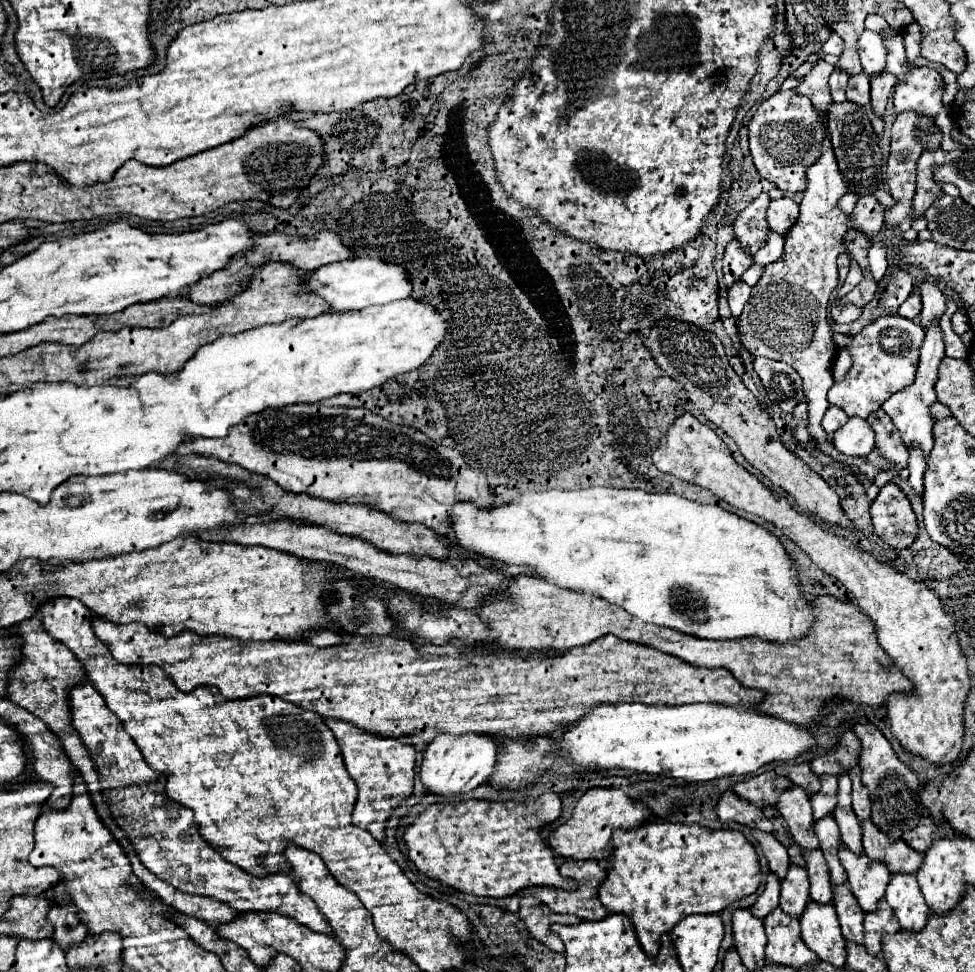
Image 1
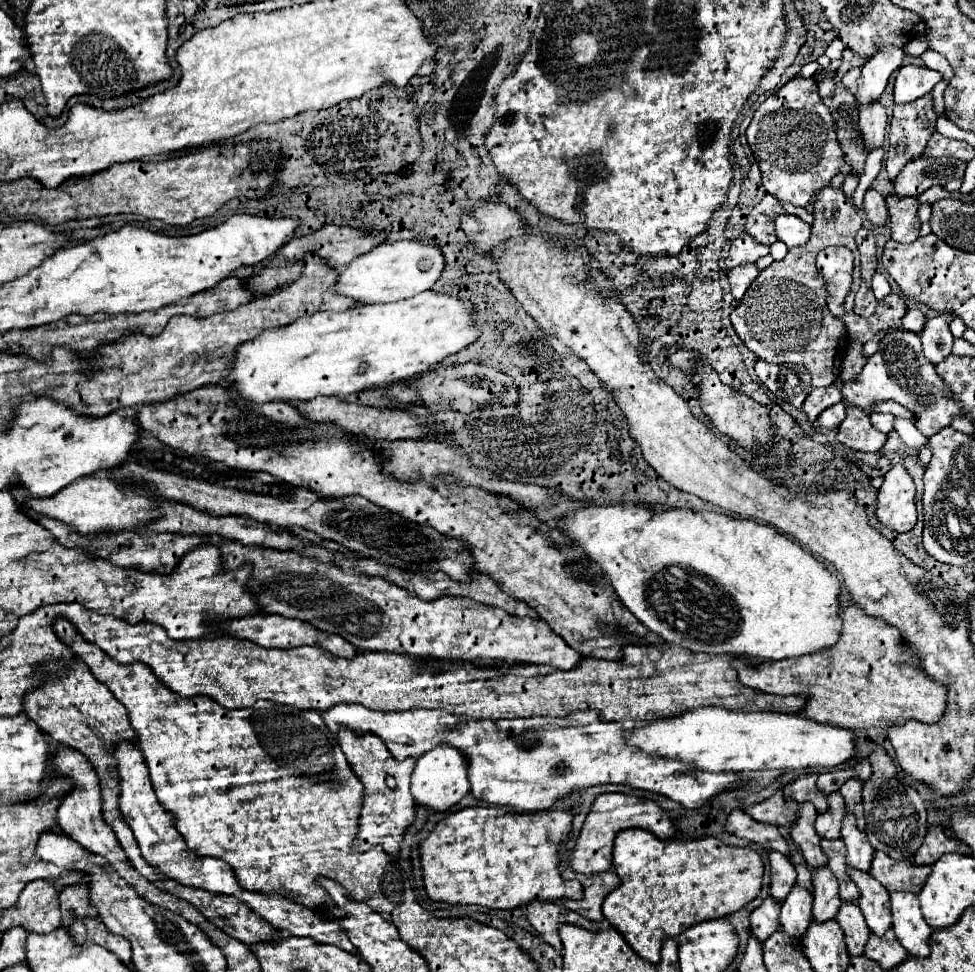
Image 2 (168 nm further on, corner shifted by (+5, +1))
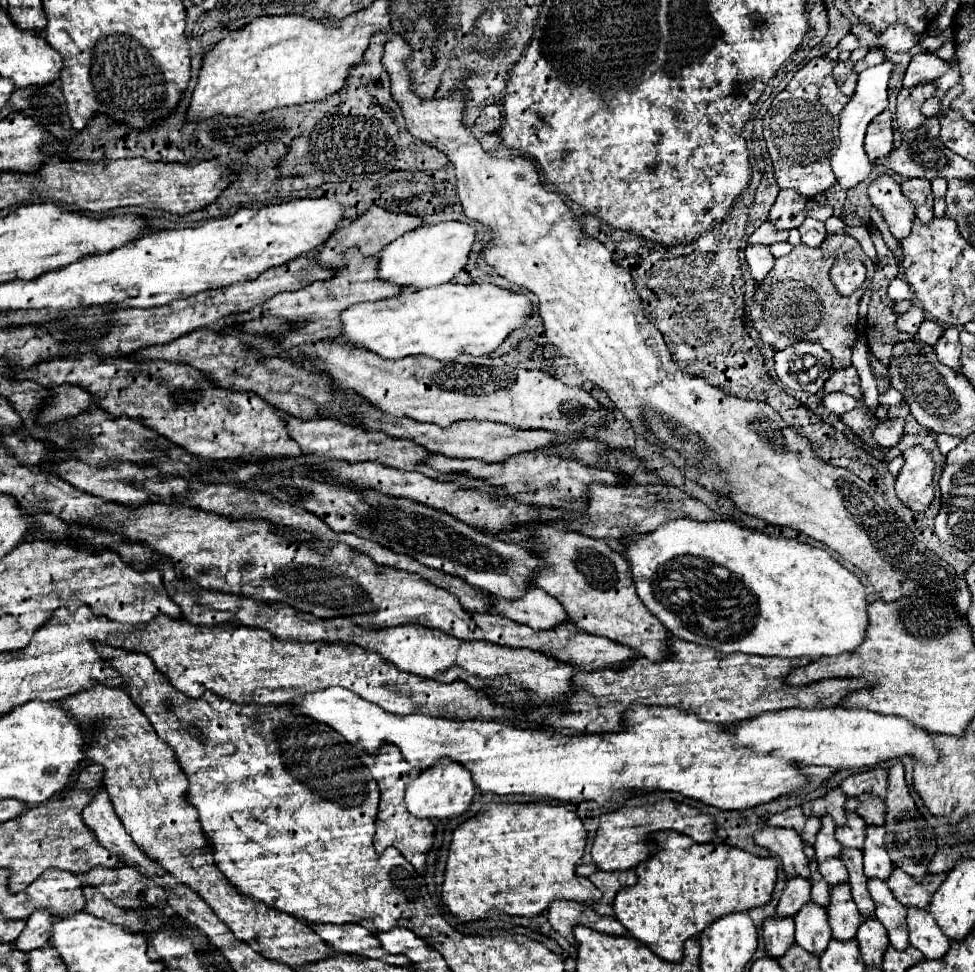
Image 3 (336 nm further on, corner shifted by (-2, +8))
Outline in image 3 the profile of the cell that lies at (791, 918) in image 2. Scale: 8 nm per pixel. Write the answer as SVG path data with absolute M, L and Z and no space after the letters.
M807 902L795 916L795 942L813 956L821 956L831 940L827 910Z

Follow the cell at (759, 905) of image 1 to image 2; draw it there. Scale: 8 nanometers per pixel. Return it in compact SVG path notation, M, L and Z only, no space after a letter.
M766 897L762 901L760 907L756 907L750 913L750 931L760 939L768 939L768 935L772 935L772 931L780 929L780 921L778 921L778 913L780 913L780 903L774 897Z

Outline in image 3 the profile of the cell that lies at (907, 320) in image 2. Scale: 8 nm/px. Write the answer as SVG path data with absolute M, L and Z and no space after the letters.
M925 320L925 322L921 324L921 328L919 328L917 338L919 338L923 344L927 344L927 346L935 346L937 340L941 338L941 334L943 334L941 324L937 324L937 322L933 322L933 320Z

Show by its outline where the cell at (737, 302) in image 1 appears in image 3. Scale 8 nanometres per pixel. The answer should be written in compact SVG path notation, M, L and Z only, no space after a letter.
M749 244L745 250L745 258L751 270L751 276L755 278L755 282L761 282L771 270L773 270L773 254L769 252L769 246L765 244Z

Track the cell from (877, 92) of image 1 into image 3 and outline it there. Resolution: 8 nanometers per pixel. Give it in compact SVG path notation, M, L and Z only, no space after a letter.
M881 112L869 126L865 136L865 152L871 162L877 158L887 156L893 150L893 126L891 126L891 112Z

